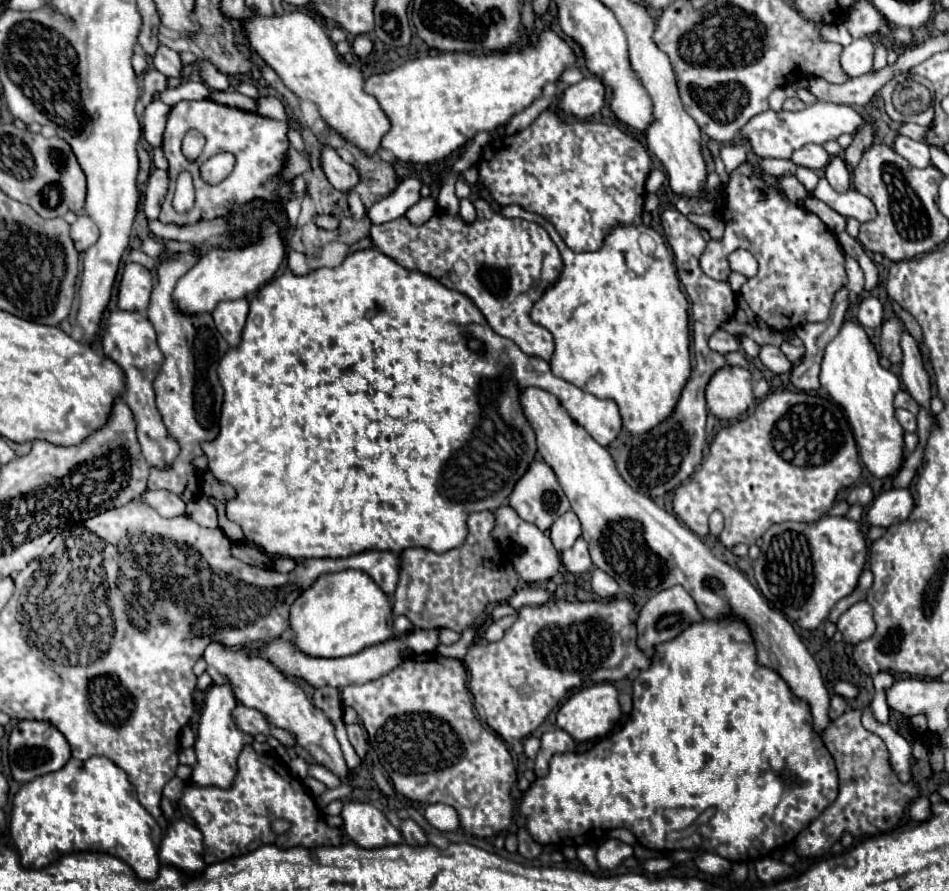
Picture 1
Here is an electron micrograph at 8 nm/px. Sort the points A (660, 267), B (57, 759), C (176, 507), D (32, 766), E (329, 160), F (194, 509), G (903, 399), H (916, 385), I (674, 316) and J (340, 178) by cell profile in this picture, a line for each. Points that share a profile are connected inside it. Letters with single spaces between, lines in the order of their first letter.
A I
B D
C
E J
F
G
H

